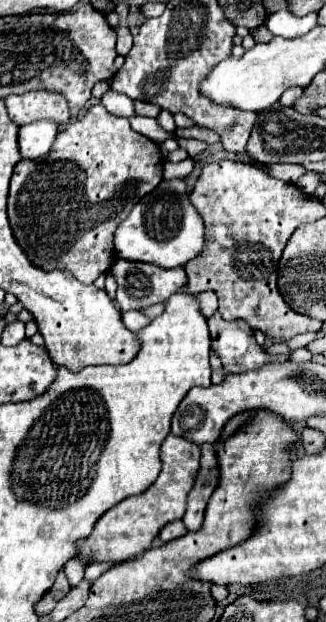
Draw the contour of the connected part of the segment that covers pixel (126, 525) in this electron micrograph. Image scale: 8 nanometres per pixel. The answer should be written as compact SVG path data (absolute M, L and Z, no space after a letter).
M169 435L163 445L161 445L161 463L163 469L157 477L157 481L143 491L141 495L127 497L115 507L111 507L95 525L91 537L79 541L79 559L87 559L93 555L89 561L113 561L121 563L131 557L137 557L145 553L153 539L159 535L159 531L171 523L179 521L185 515L187 509L187 495L195 483L197 471L199 471L199 457L201 457L201 447L183 439Z

